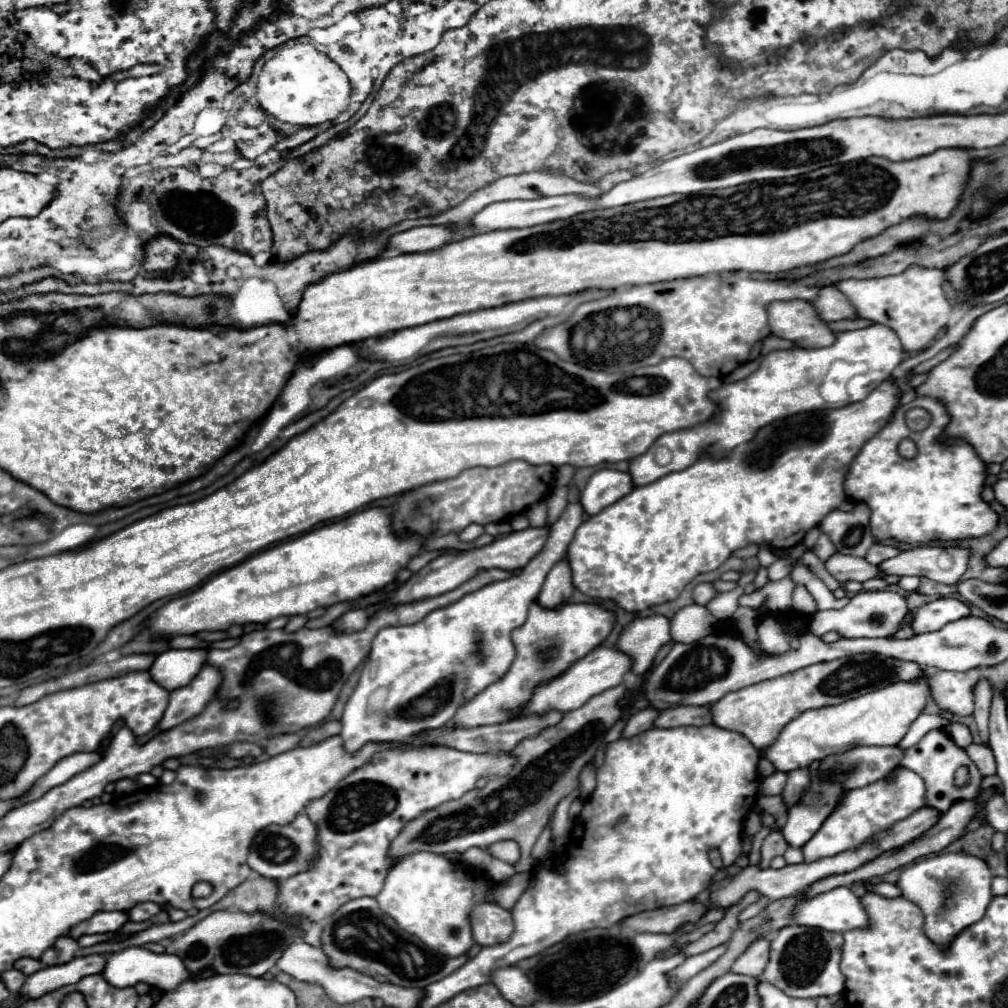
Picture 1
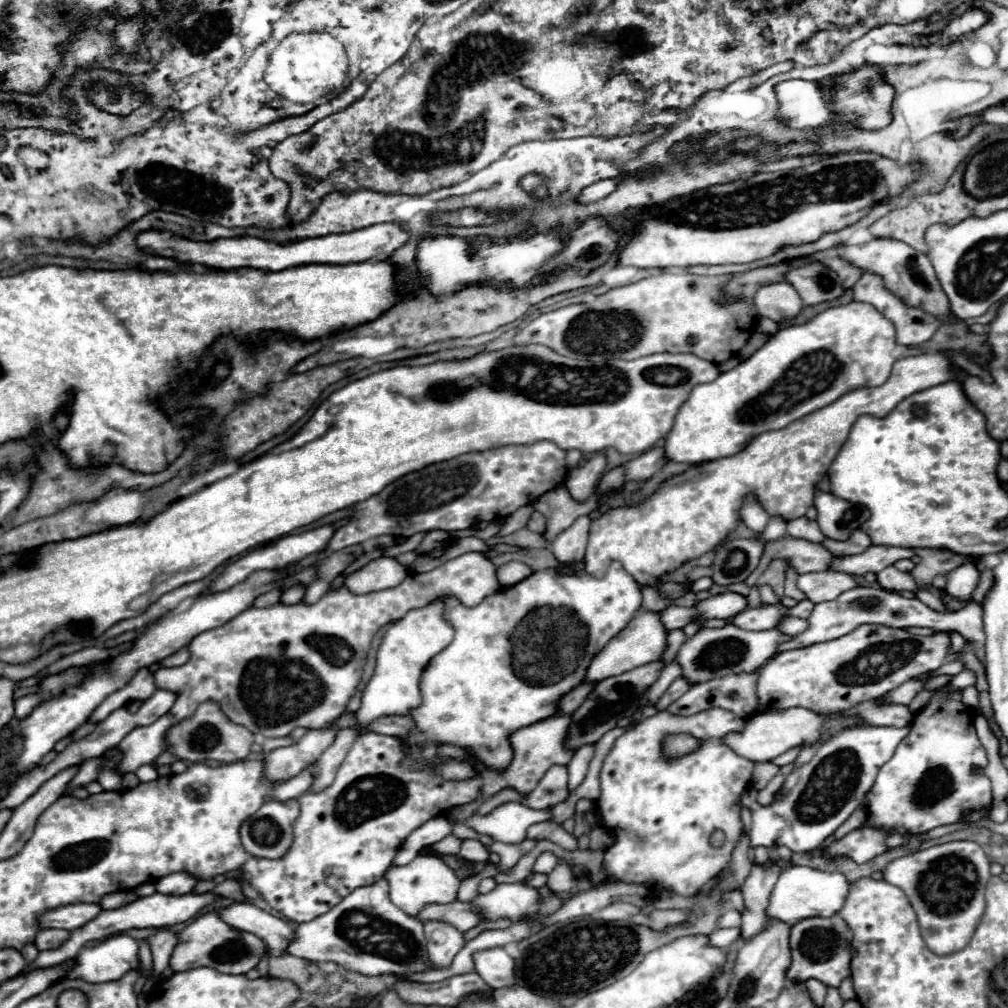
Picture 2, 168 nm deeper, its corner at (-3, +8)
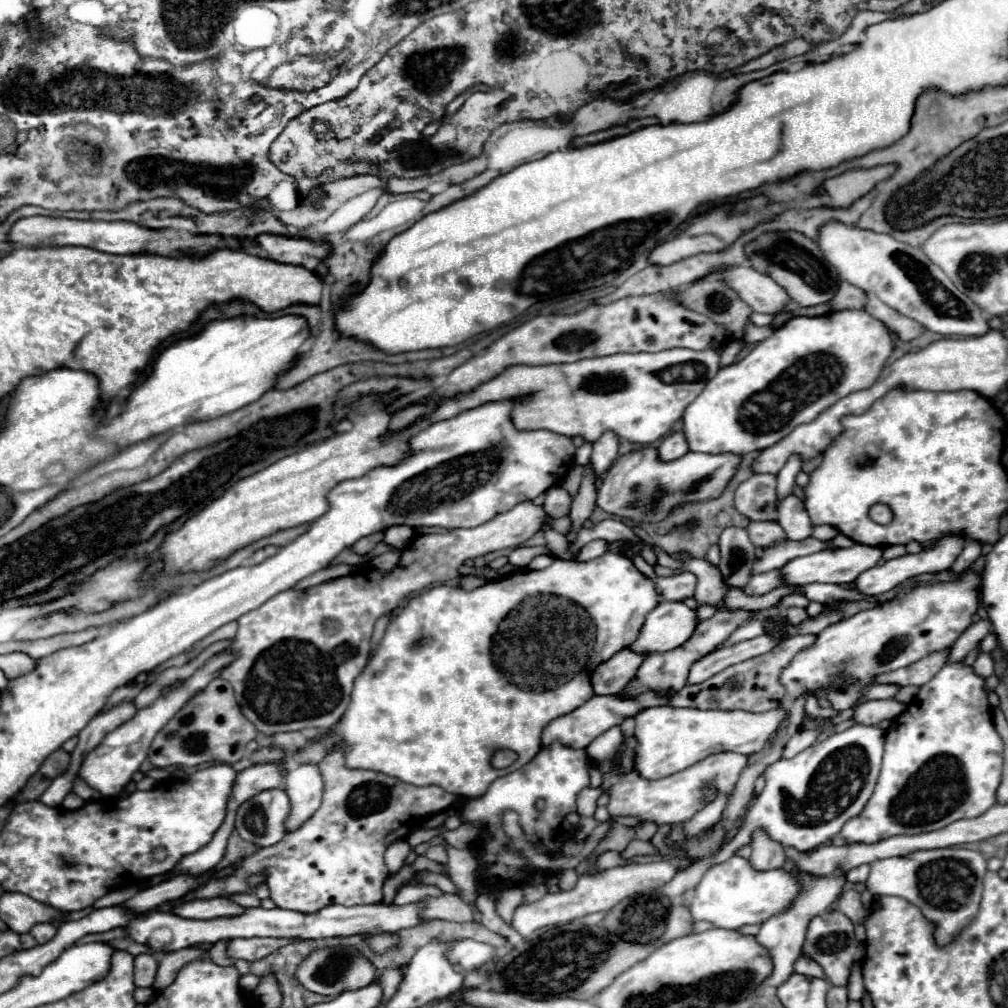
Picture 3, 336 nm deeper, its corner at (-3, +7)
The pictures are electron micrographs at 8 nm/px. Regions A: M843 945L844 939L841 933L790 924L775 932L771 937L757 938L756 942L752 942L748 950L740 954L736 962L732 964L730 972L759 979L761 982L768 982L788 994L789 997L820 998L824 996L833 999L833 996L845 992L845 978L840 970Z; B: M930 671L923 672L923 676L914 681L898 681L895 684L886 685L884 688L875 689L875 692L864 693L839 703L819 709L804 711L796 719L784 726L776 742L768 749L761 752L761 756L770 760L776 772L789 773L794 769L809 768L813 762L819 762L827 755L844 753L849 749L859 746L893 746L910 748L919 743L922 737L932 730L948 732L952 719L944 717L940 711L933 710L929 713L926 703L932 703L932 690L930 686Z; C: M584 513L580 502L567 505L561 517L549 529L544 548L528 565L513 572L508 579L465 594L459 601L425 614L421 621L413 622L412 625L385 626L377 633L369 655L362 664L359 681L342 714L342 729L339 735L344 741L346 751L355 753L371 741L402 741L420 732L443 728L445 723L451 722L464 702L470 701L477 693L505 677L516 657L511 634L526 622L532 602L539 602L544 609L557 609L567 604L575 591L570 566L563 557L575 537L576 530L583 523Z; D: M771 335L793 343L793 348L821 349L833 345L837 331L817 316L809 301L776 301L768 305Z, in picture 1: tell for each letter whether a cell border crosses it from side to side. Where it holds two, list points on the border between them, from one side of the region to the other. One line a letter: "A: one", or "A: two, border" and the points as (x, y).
A: two, border (771, 937), (768, 946), (768, 959), (761, 973), (760, 980)
B: two, border (926, 710), (909, 725), (908, 730), (898, 744)
C: two, border (562, 557), (544, 577), (541, 589), (537, 594), (537, 601)
D: one

